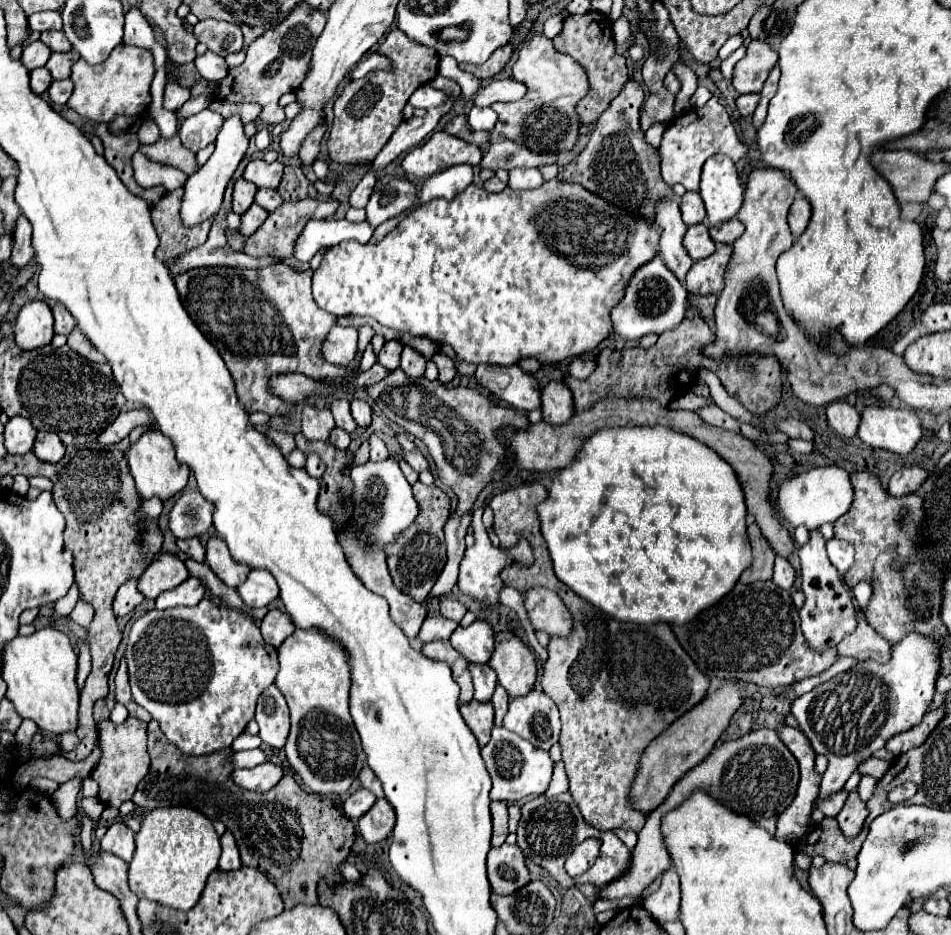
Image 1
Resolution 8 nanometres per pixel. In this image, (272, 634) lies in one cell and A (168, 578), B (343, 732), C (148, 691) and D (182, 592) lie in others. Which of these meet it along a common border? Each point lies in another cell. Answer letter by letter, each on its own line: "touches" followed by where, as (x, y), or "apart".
A: apart
B: touches (286, 638)
C: touches (264, 640)
D: apart

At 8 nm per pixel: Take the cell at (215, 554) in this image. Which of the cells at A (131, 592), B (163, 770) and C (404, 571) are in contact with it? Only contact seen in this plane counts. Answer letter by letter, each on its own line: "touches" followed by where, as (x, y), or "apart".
A: apart
B: apart
C: apart

